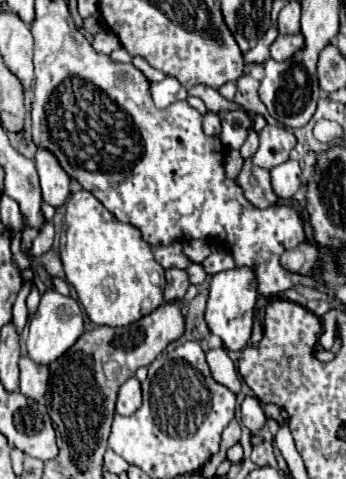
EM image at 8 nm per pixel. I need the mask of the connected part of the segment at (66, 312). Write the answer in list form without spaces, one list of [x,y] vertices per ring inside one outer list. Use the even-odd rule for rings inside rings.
[[[48,289],[42,295],[36,315],[30,319],[30,335],[26,341],[28,355],[36,363],[52,363],[54,359],[58,359],[62,353],[66,353],[76,343],[76,339],[82,335],[82,331],[84,331],[82,309],[80,309],[78,301],[74,301],[72,297],[60,295],[56,289]]]

